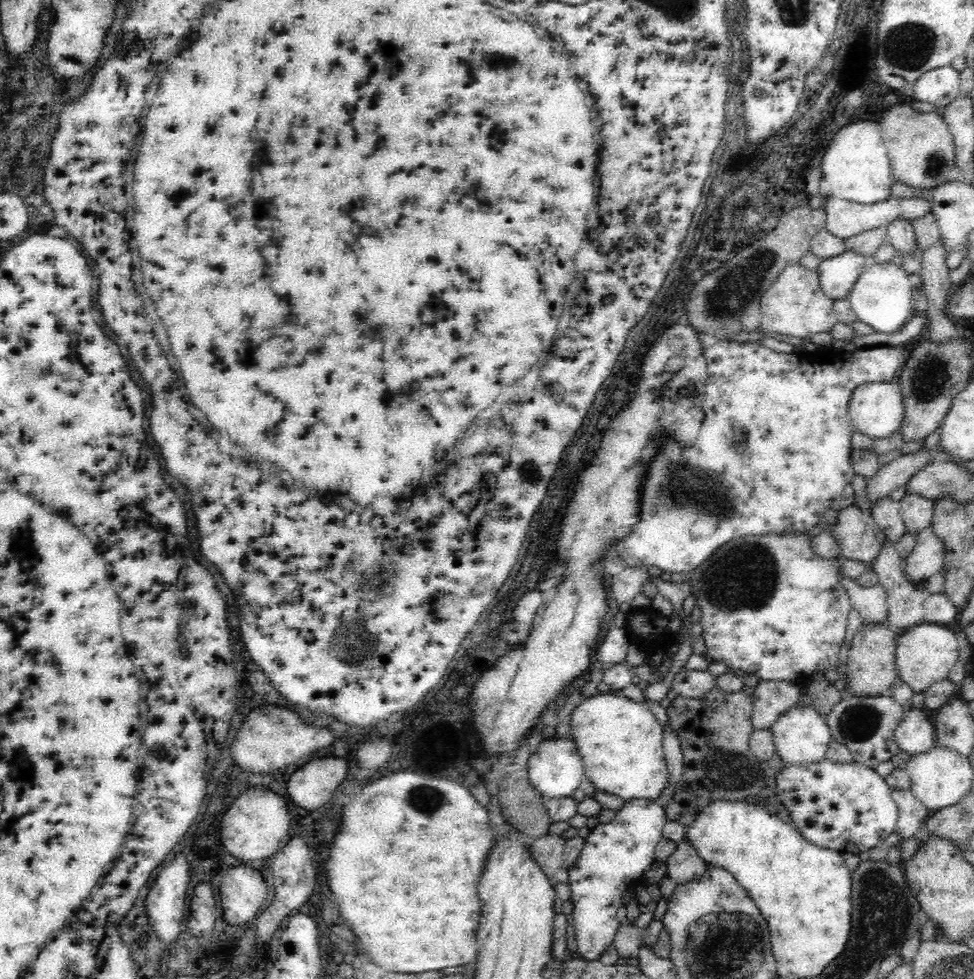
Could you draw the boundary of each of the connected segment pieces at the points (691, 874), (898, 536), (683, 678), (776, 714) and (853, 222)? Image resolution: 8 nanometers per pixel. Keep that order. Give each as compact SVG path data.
M684 838L677 842L674 852L665 862L667 864L666 876L676 884L697 879L707 869L698 849Z
M885 497L883 500L872 503L872 510L869 513L876 526L884 532L887 540L894 543L902 540L908 533L903 524L900 510L899 502Z
M686 670L677 672L672 679L671 691L674 695L695 699L716 686L715 676L708 670Z
M759 680L751 695L752 726L755 730L770 729L784 712L796 706L800 696L802 696L802 687L795 681Z
M826 196L826 202L822 209L826 211L826 226L828 232L834 233L842 241L846 241L864 230L874 227L882 227L895 219L906 218L912 220L925 214L932 212L930 199L919 198L886 198L886 200L878 201L876 204L860 204L858 202L849 201L835 196Z

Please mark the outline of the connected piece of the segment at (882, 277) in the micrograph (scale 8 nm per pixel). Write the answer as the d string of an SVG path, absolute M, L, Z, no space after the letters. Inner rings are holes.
M870 262L854 283L846 298L850 301L858 320L869 324L875 332L892 333L902 329L911 318L913 299L912 287L908 281L909 274L901 267L889 262Z

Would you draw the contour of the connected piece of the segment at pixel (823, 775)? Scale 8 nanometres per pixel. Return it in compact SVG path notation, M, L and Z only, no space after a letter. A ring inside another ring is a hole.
M824 759L815 763L790 765L782 763L781 771L776 774L776 796L790 813L794 828L808 842L822 848L846 853L859 854L880 845L896 830L898 810L894 799L893 789L878 775L874 768L861 765L858 761L834 762Z

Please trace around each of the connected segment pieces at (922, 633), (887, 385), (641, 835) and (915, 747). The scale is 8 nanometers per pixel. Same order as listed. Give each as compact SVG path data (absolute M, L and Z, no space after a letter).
M920 623L897 633L895 665L898 676L914 692L923 692L934 682L944 680L958 661L958 641L954 630L936 623Z
M896 382L862 383L854 389L848 403L849 417L854 431L858 431L873 440L890 436L902 425L905 415L901 384Z
M632 798L616 811L612 821L598 824L585 838L576 864L568 868L573 926L578 952L584 960L598 960L613 945L621 926L616 915L622 906L622 894L633 886L641 886L642 874L656 860L655 846L662 838L666 821L665 808L660 803Z
M910 707L894 731L894 740L900 750L917 755L928 752L935 744L935 732L929 716L923 709Z

